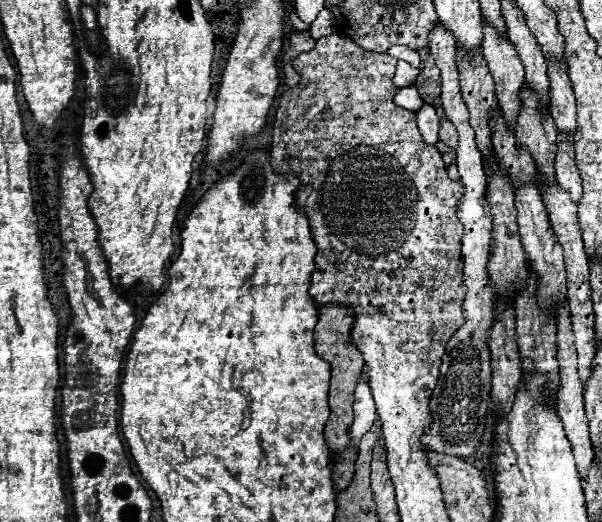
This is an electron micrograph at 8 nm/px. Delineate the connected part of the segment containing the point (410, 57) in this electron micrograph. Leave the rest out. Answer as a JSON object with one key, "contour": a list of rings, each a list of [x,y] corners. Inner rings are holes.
{"contour":[[[392,46],[388,50],[388,54],[394,56],[394,58],[398,58],[398,60],[404,60],[404,62],[416,66],[416,68],[420,68],[420,56],[418,56],[418,52],[412,50],[412,48],[408,48],[408,46]]]}

